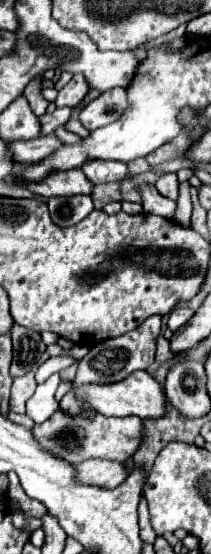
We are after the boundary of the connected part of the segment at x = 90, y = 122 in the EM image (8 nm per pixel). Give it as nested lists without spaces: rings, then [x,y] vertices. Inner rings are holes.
[[[111,88],[91,100],[79,114],[81,124],[87,130],[97,130],[101,126],[111,124],[121,116],[125,110],[125,90],[123,88]]]

